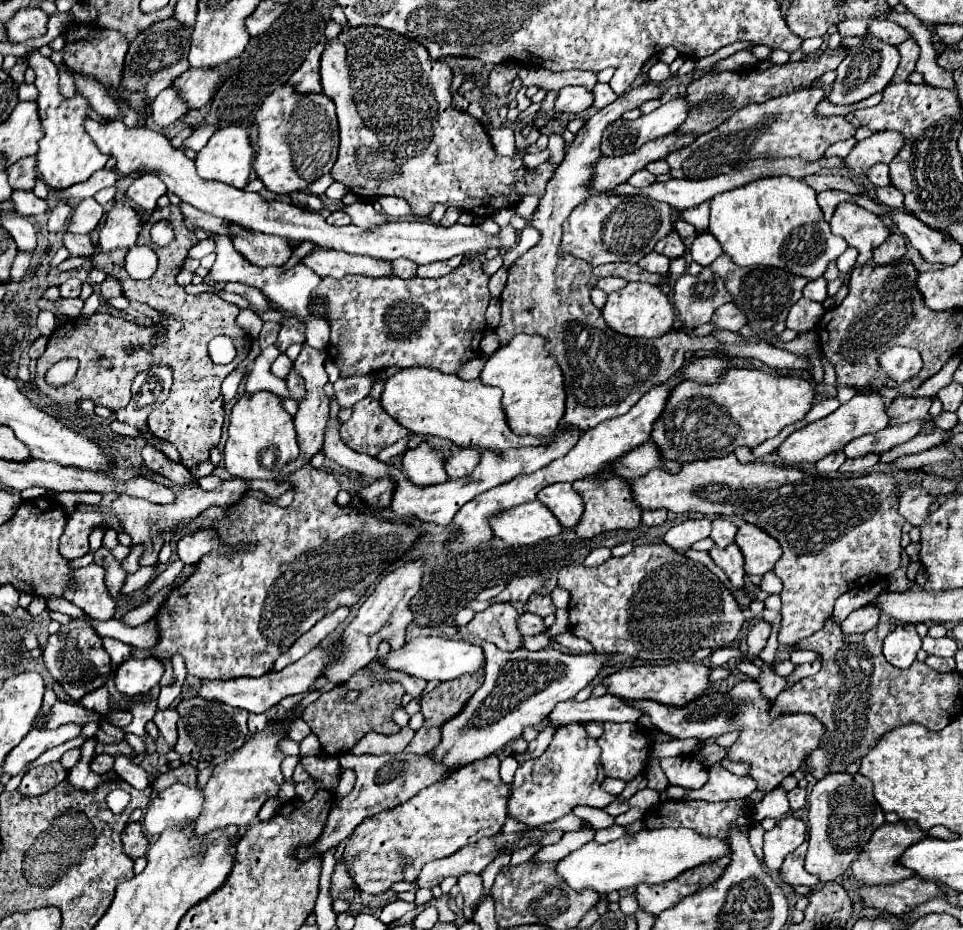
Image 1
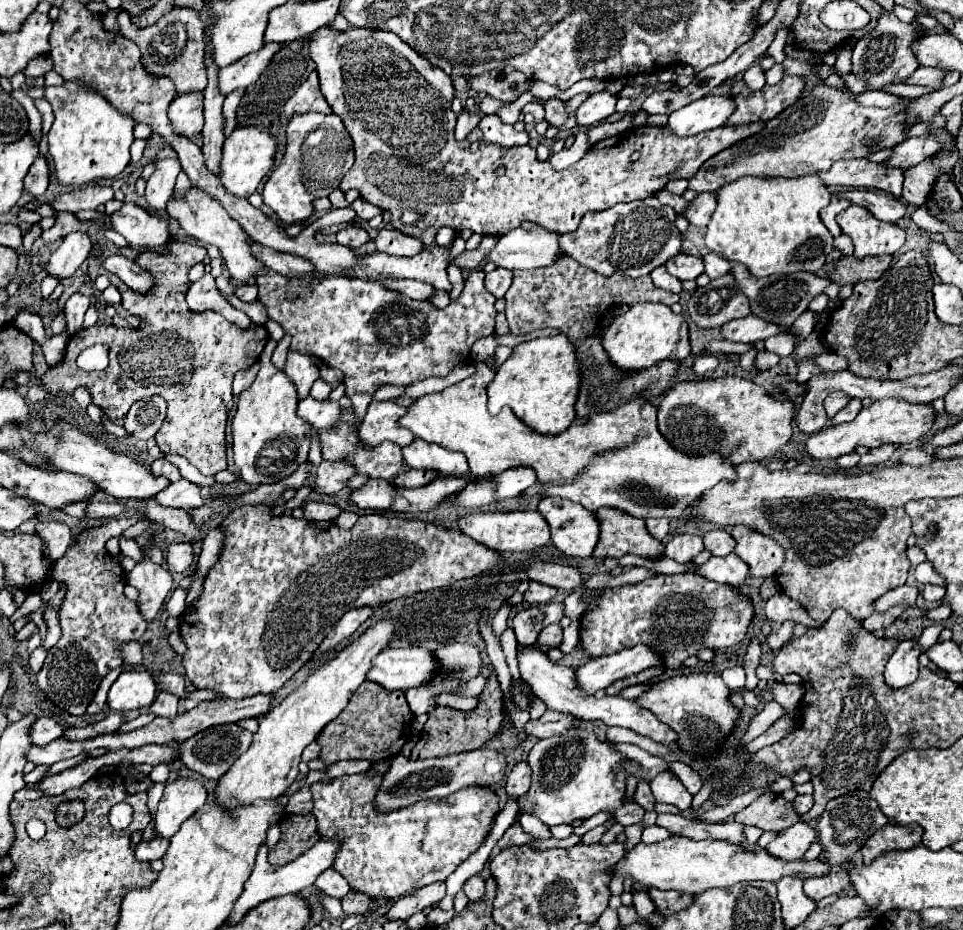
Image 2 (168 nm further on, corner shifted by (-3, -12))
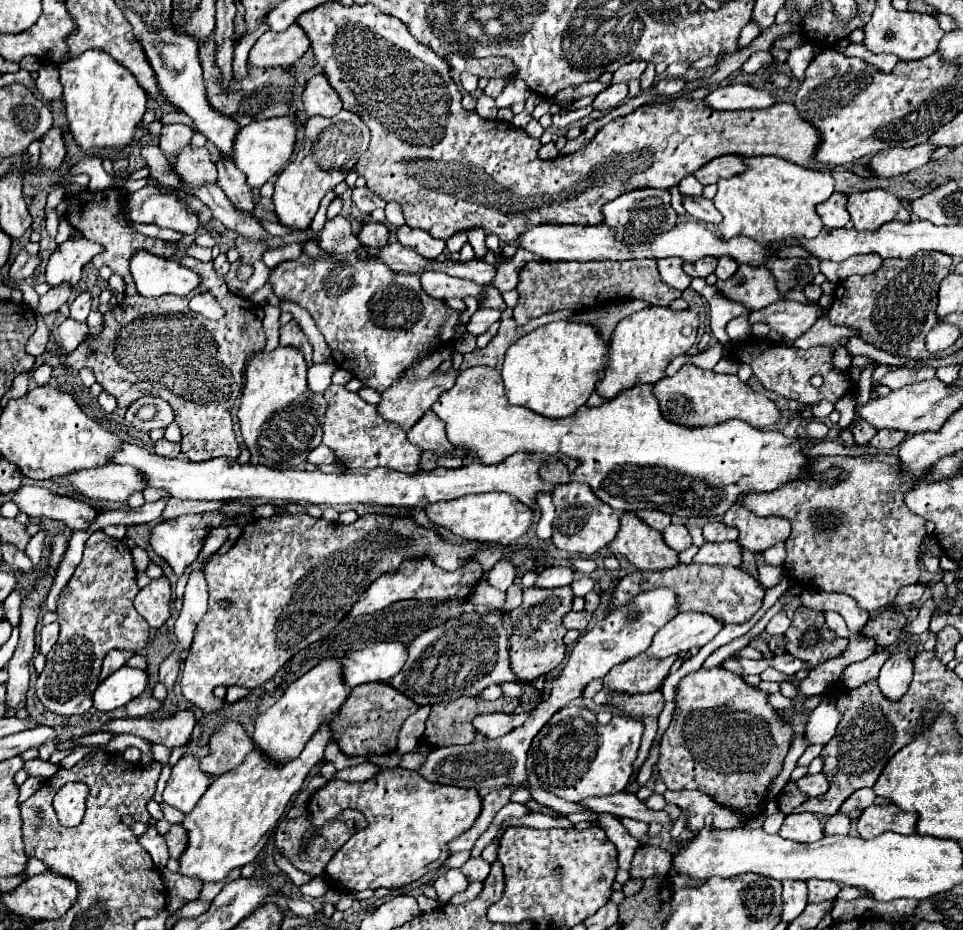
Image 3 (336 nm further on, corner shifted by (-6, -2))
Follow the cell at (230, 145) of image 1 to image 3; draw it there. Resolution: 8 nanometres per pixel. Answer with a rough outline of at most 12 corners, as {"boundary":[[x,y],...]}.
{"boundary":[[289,117],[255,121],[235,139],[235,165],[251,187],[279,175],[293,155]]}

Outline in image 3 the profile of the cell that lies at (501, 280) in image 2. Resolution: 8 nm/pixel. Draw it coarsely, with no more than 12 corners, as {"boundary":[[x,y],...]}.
{"boundary":[[519,249],[499,265],[491,285],[501,293],[515,289],[519,269],[529,261],[545,261]]}

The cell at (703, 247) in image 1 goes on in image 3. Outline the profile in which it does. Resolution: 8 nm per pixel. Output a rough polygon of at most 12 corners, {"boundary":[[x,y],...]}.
{"boundary":[[719,259],[715,275],[727,281],[737,273],[733,259]]}

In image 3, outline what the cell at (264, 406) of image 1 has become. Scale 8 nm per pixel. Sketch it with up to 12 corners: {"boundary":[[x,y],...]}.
{"boundary":[[297,347],[255,353],[237,411],[251,463],[297,467],[327,401]]}

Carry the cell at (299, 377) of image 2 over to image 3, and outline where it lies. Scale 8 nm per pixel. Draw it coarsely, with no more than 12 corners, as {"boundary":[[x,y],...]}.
{"boundary":[[299,323],[281,327],[281,345],[299,347],[311,365],[313,347]]}

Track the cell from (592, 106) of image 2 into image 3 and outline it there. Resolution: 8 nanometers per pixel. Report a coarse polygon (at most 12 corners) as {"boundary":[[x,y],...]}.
{"boundary":[[613,83],[597,95],[593,107],[599,111],[625,103],[627,83]]}

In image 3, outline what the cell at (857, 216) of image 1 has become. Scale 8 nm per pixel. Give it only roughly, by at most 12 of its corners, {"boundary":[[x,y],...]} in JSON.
{"boundary":[[883,189],[849,195],[859,231],[909,221],[903,201]]}

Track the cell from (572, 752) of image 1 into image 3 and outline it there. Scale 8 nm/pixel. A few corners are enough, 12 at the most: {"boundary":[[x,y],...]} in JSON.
{"boundary":[[563,707],[527,755],[565,801],[619,793],[643,723]]}

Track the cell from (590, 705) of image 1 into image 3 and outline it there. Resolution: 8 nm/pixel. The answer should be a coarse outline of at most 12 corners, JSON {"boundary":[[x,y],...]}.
{"boundary":[[487,713],[473,727],[487,739],[513,731],[529,713]]}

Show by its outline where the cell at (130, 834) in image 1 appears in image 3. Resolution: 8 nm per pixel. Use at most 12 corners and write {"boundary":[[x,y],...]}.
{"boundary":[[173,825],[165,835],[169,855],[179,859],[187,847],[187,831]]}

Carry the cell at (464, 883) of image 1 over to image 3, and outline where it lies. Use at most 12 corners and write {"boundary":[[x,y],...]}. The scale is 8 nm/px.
{"boundary":[[471,857],[461,865],[461,873],[469,881],[485,881],[489,863]]}

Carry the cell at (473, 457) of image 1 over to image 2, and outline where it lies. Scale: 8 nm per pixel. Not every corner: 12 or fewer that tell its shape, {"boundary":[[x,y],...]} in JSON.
{"boundary":[[414,439],[402,447],[408,467],[468,477],[464,453]]}

